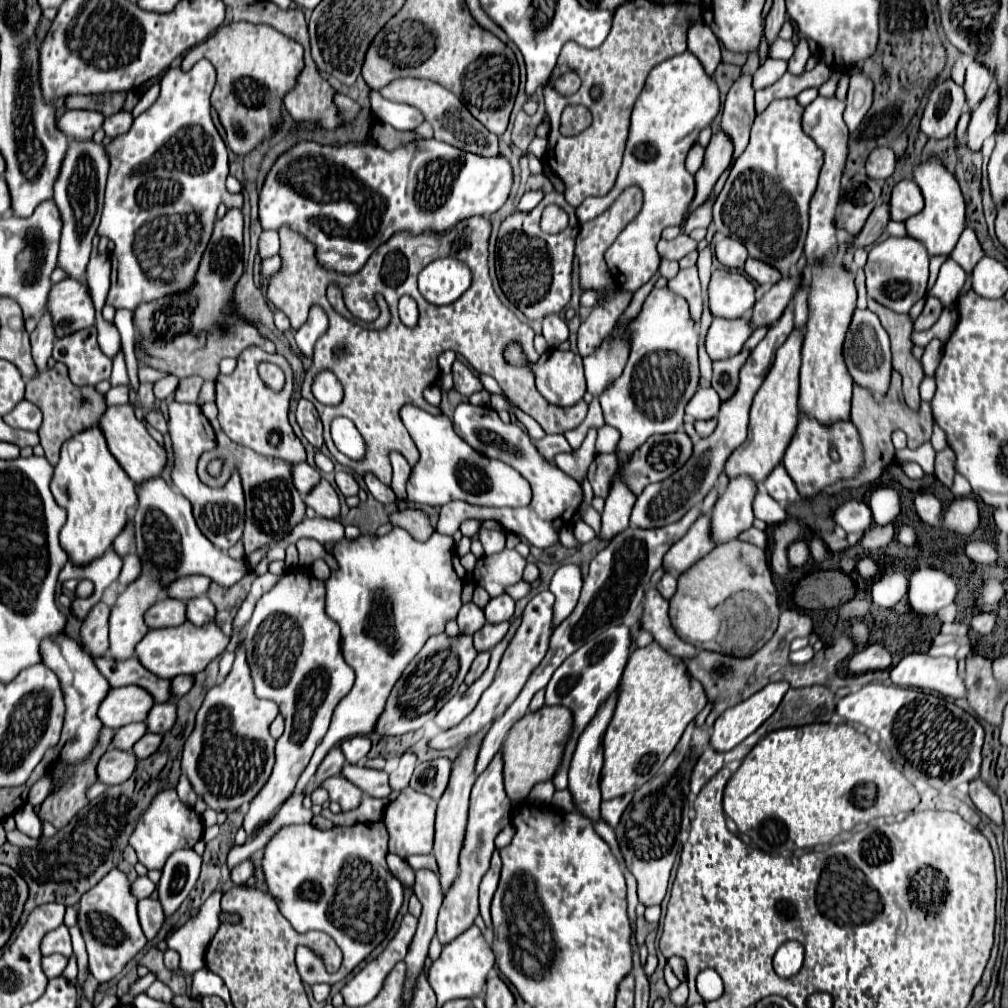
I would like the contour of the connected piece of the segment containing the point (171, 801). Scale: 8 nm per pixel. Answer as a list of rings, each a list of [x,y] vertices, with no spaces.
[[[176,789],[162,791],[158,797],[154,797],[154,803],[146,809],[146,815],[138,821],[136,831],[130,837],[130,845],[138,853],[138,861],[146,869],[162,869],[166,859],[176,851],[176,849],[190,849],[194,847],[202,837],[202,821],[194,813],[194,809],[186,807],[178,795]]]

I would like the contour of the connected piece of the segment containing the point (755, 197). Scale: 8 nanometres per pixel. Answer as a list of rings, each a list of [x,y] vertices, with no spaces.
[[[792,99],[772,101],[762,113],[756,115],[752,135],[746,151],[736,159],[724,189],[714,203],[714,225],[716,229],[732,239],[742,241],[752,259],[764,261],[778,269],[784,277],[792,275],[792,267],[804,253],[804,241],[808,233],[808,207],[818,187],[818,175],[824,163],[824,151],[814,143],[802,129],[804,107]]]

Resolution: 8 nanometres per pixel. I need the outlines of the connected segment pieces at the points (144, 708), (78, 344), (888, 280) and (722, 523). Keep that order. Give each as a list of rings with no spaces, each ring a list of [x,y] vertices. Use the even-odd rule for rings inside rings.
[[[128,685],[110,689],[110,695],[106,695],[102,707],[98,709],[98,717],[102,719],[104,727],[120,729],[128,723],[146,721],[152,707],[154,697],[146,689],[138,685]]]
[[[96,327],[74,331],[54,343],[52,357],[68,367],[70,381],[76,387],[98,385],[110,379],[112,361],[96,343]]]
[[[888,237],[886,241],[874,245],[864,267],[868,297],[876,299],[894,313],[908,313],[910,307],[918,301],[918,295],[920,299],[926,295],[928,261],[930,257],[926,247],[910,237]]]
[[[746,477],[728,483],[728,489],[718,497],[710,515],[710,539],[714,545],[728,543],[752,527],[752,501],[756,491],[754,483]]]

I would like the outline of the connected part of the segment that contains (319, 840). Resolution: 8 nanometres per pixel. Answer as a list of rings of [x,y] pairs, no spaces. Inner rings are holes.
[[[384,819],[328,831],[320,831],[310,823],[290,825],[280,829],[266,845],[262,869],[280,913],[298,933],[324,931],[344,951],[344,965],[336,973],[300,973],[304,983],[334,985],[342,981],[386,937],[404,899],[404,887],[388,871],[386,853],[388,829]]]

